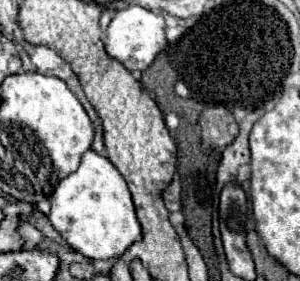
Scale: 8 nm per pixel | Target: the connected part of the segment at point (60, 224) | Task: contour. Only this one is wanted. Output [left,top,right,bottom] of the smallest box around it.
[48,150,142,260]

